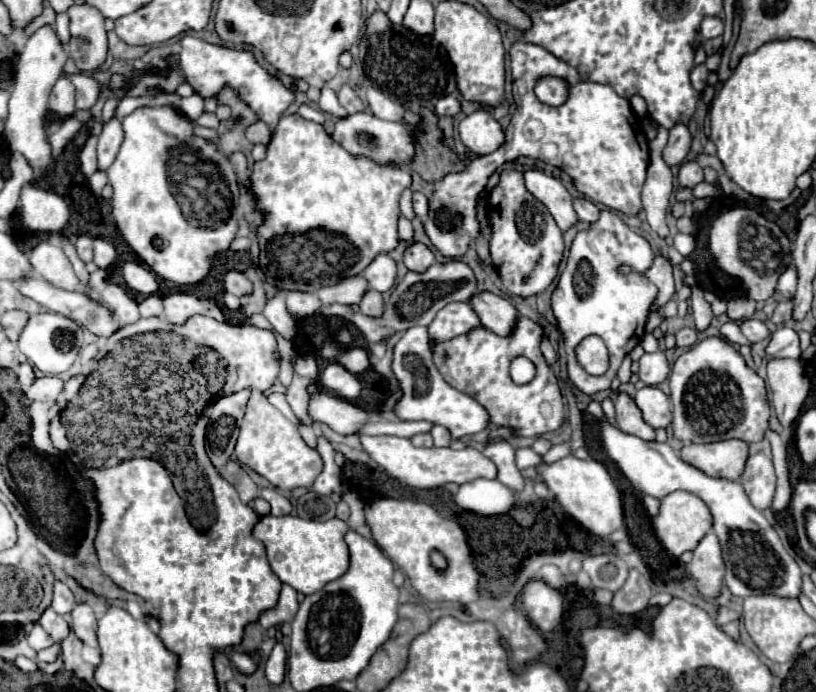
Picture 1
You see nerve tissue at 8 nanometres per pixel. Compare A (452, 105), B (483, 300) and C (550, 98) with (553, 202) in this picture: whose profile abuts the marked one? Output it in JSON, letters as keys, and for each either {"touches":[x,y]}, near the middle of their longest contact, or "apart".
{"A":"apart","B":"apart","C":"apart"}

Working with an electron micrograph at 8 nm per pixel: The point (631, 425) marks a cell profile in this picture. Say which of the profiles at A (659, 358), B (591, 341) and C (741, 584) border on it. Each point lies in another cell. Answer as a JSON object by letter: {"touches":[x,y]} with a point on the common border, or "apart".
{"A":"apart","B":"apart","C":{"touches":[633,434]}}

